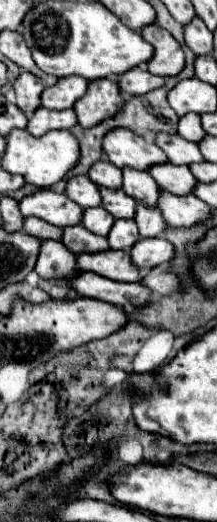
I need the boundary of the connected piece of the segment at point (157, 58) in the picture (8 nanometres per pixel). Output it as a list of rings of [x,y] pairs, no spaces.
[[[148,25],[146,29],[140,29],[142,39],[146,39],[154,47],[154,57],[144,65],[146,71],[152,75],[168,77],[178,75],[184,69],[184,53],[178,45],[178,41],[160,25]]]

